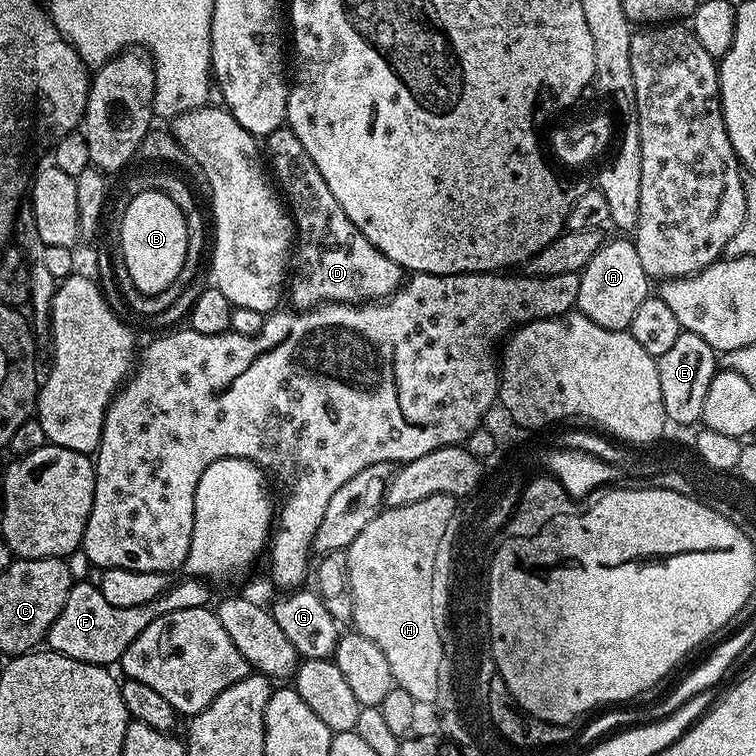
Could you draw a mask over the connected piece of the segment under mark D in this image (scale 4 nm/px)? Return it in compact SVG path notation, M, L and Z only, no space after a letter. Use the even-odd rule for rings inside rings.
M285 126L274 130L272 135L267 137L266 152L270 157L271 167L274 169L275 183L290 205L290 215L294 225L294 255L290 260L291 307L303 310L319 304L380 302L391 296L402 283L400 265L386 258L386 254L382 254L382 250L375 248L358 230L358 226L354 226L354 222L346 218L346 210L338 206L338 198L330 194L330 186L326 186L326 178L322 178L318 166L314 166L314 158L306 154L306 146L298 142L291 128Z

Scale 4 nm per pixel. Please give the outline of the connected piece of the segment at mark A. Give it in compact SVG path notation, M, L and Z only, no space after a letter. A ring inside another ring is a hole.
M628 238L620 239L624 240L605 239L594 258L586 262L583 272L579 273L576 308L586 318L590 318L590 322L598 322L598 326L606 330L623 332L631 329L638 306L642 306L642 302L650 294L650 277L646 270L642 270L635 243Z

